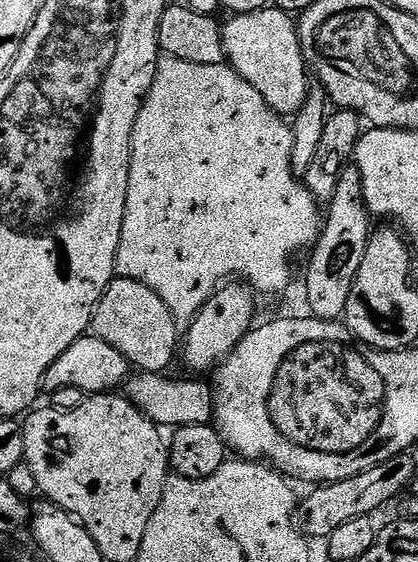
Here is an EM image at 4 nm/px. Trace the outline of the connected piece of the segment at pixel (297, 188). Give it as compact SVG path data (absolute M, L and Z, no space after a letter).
M161 56L160 68L157 69L154 83L144 100L138 123L134 123L130 183L126 191L122 235L118 239L116 277L134 279L150 287L150 291L154 291L154 295L158 295L158 299L162 299L162 303L170 307L170 315L174 315L176 328L180 331L187 330L198 311L202 311L202 307L213 297L217 288L229 279L239 279L247 283L257 294L282 292L292 281L292 260L303 249L304 252L311 250L322 228L321 206L308 186L292 170L293 151L294 135L291 124L281 114L274 112L266 99L262 99L262 95L258 95L258 91L254 91L254 87L250 87L250 83L246 83L246 79L242 79L242 75L238 75L231 65L225 63L215 67L189 67L186 59Z

